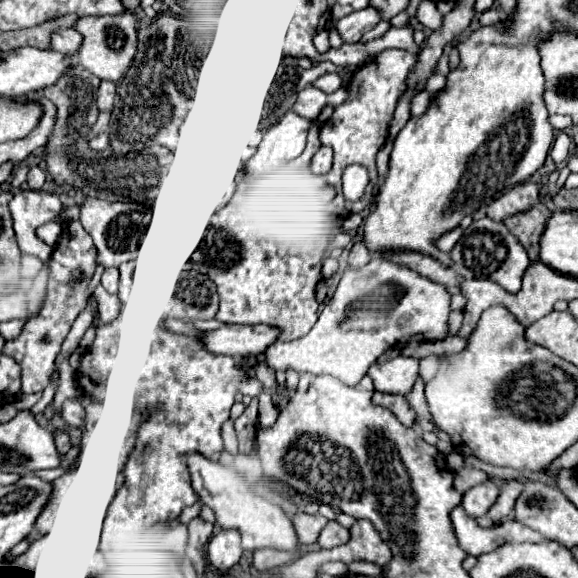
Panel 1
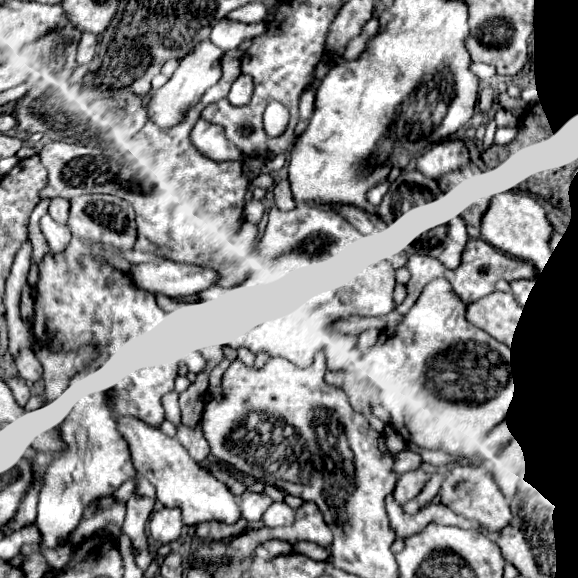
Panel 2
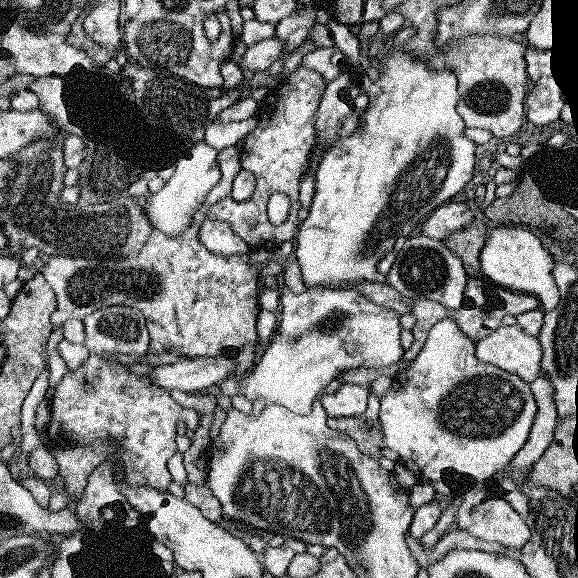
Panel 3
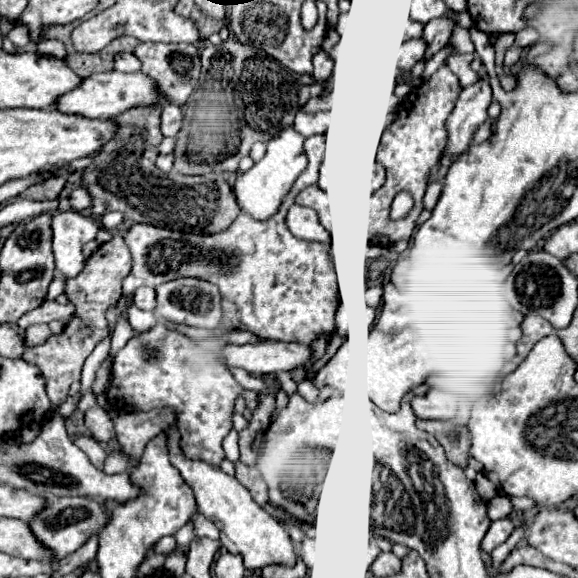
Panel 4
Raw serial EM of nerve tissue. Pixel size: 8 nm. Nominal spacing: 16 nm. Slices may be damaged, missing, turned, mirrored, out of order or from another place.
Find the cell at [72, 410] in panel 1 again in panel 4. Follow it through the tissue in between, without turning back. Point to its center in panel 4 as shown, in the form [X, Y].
[100, 428]

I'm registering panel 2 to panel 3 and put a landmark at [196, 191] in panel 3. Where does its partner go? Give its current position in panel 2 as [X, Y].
[195, 90]

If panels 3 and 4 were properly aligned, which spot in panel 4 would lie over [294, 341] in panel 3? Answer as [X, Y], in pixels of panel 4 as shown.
[388, 339]

